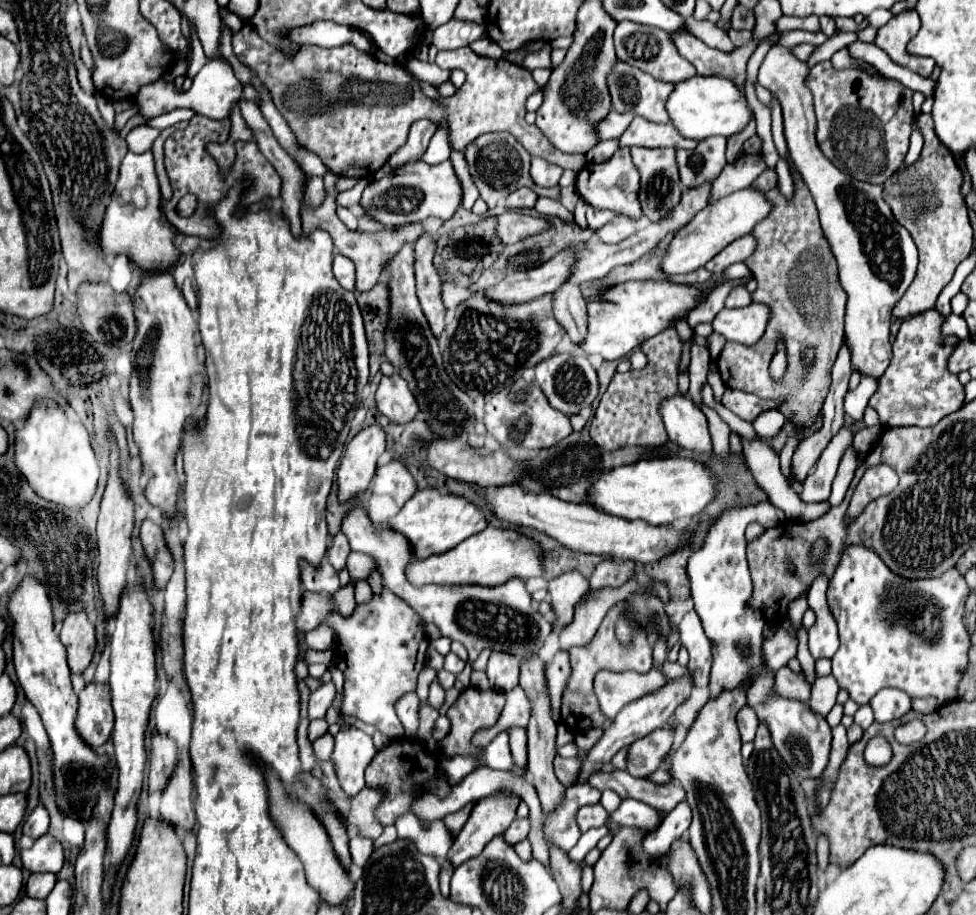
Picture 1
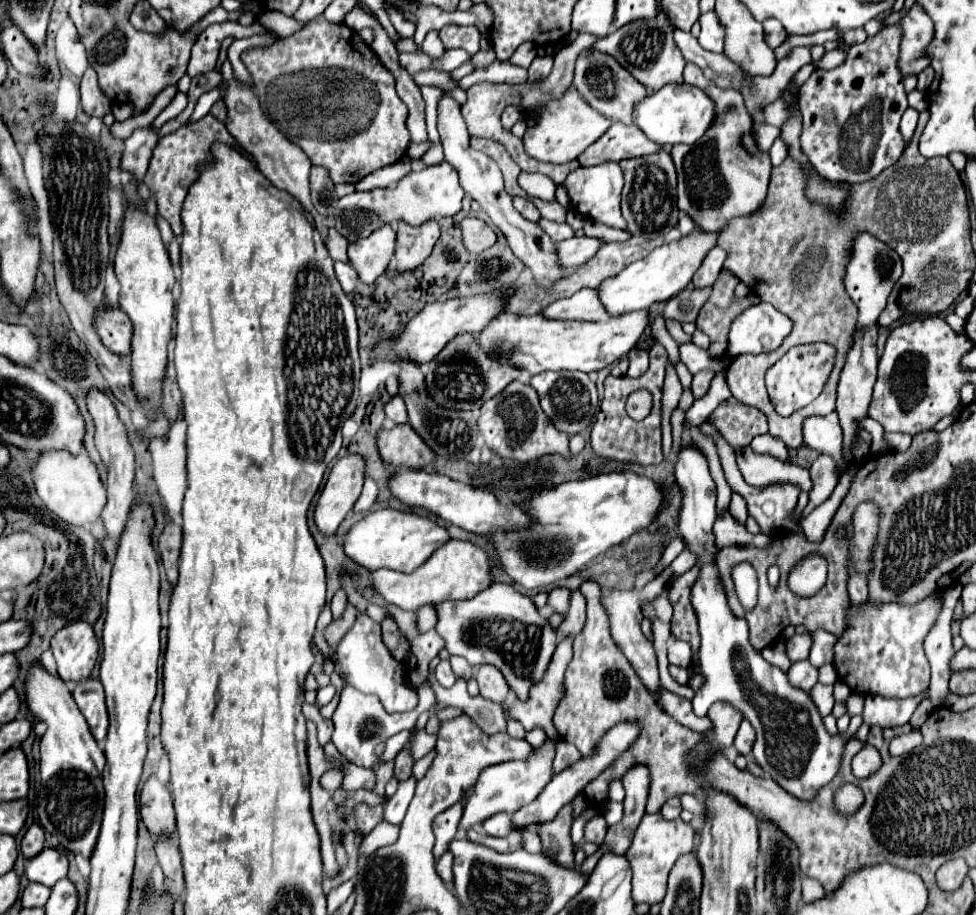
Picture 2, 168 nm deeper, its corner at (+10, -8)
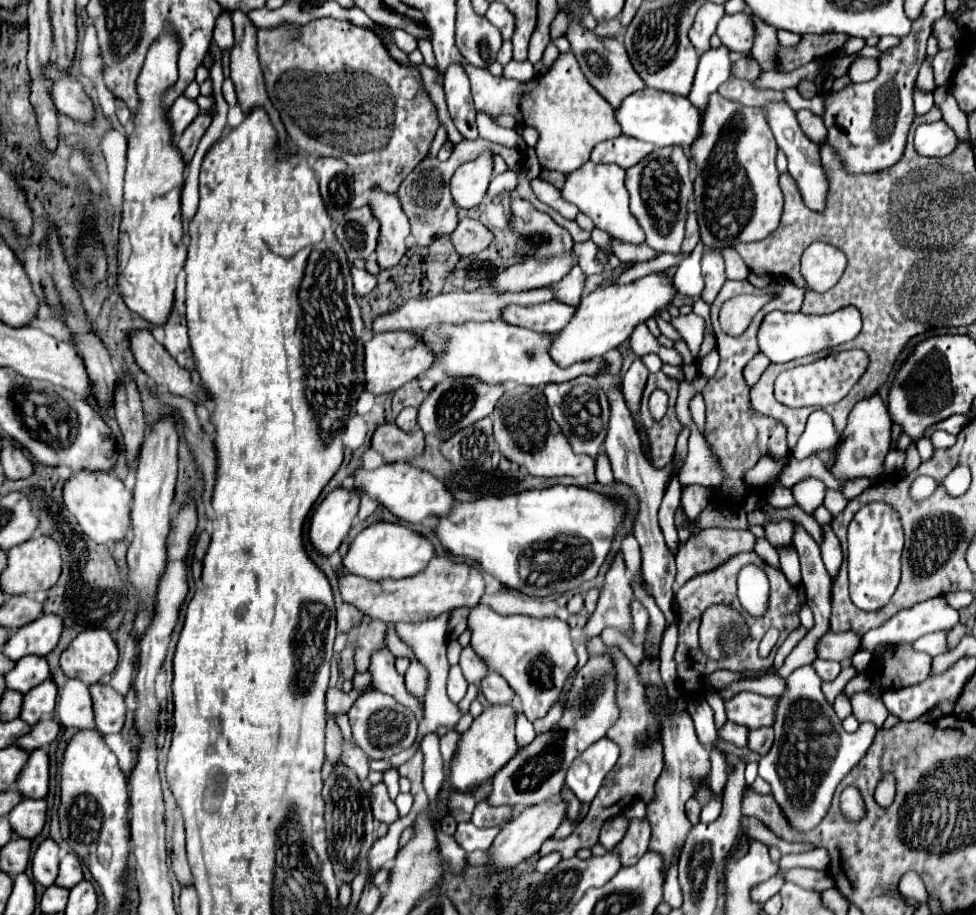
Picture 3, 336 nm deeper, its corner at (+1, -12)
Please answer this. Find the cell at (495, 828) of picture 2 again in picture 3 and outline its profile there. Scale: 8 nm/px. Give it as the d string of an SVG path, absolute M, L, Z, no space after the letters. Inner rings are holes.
M478 801L476 809L472 813L472 823L476 827L492 827L502 821L510 821L512 809L510 807L492 807L486 801Z

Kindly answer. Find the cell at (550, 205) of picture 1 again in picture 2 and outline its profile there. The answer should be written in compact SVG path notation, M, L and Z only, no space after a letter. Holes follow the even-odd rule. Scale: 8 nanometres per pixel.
M545 217L539 219L539 225L545 233L549 233L549 237L553 241L563 241L563 239L569 239L573 237L573 229L567 225L567 223L557 223L557 221L549 221Z

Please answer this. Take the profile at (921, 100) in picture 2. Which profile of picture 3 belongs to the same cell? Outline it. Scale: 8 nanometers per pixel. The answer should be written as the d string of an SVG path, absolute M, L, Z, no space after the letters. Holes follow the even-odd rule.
M928 61L922 63L922 69L918 71L918 87L924 91L934 91L936 83L934 83L934 73L932 67L928 65Z

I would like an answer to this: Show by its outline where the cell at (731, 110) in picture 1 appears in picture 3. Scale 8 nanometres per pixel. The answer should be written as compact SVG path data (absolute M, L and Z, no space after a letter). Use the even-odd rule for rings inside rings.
M646 87L642 91L628 95L622 101L622 105L616 109L616 121L620 123L624 135L654 143L656 147L668 147L668 145L690 147L698 133L700 113L698 109L694 109L694 105L690 105L686 97L678 97L666 91L656 91Z

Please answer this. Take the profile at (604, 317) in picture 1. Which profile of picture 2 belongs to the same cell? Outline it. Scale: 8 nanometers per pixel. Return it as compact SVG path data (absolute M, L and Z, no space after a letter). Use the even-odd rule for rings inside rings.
M581 289L567 299L557 299L545 307L543 315L515 315L505 313L491 321L481 333L479 341L485 351L499 353L507 357L513 365L527 369L537 375L547 369L577 369L577 371L599 371L617 363L625 357L641 339L643 331L649 327L649 309L641 309L627 315L611 316L603 307L597 289ZM545 315L545 317L543 317ZM549 317L549 319L547 319ZM557 319L577 319L577 321L557 321Z

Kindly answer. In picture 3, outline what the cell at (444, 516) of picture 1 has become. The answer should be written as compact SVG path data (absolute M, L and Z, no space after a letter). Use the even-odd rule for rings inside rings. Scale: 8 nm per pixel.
M374 523L352 541L348 553L342 557L342 565L346 571L354 575L360 575L372 581L382 581L388 577L390 579L412 577L420 573L432 557L434 557L432 543L426 537L418 535L416 531L394 523Z

